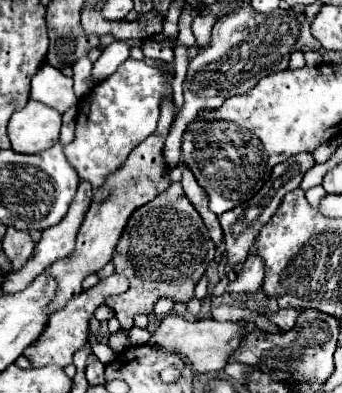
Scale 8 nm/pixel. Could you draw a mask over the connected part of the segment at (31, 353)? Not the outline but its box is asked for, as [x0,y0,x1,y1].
[24,273,130,367]

